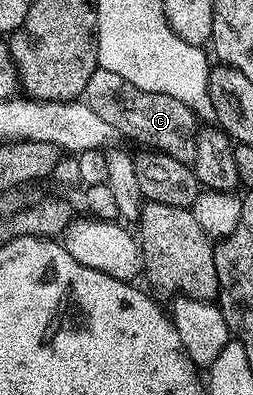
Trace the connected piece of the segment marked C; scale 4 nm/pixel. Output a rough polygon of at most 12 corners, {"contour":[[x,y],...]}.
{"contour":[[97,67],[81,98],[119,136],[193,164],[200,117]]}

